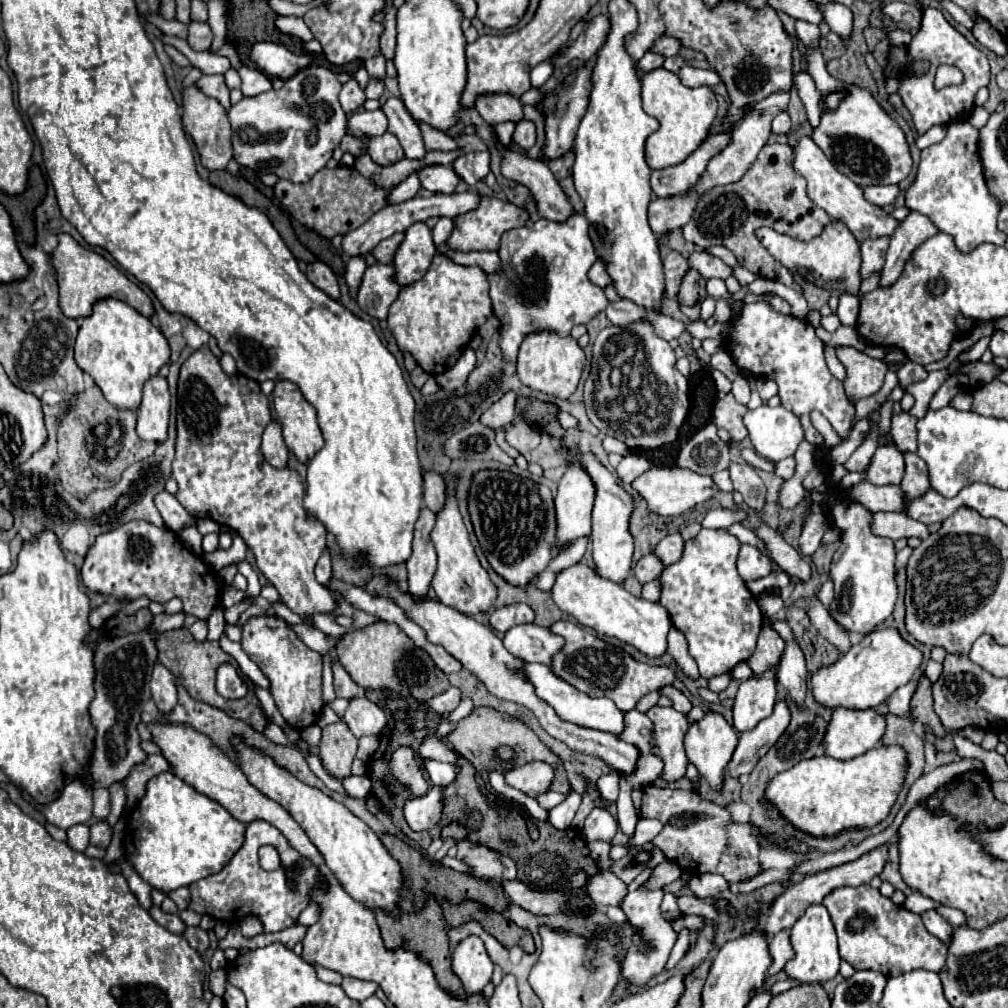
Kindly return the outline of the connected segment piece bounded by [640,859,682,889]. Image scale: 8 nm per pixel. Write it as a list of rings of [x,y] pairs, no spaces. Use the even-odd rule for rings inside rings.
[[[666,859],[652,869],[650,879],[644,885],[640,885],[640,889],[662,889],[664,885],[676,881],[680,875],[682,875],[682,869],[674,861]]]

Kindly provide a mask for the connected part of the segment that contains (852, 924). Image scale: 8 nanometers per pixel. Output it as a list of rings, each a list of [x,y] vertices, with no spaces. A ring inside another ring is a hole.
[[[870,885],[840,887],[834,889],[822,905],[828,909],[836,927],[840,957],[854,969],[874,969],[886,977],[902,975],[914,969],[928,969],[936,973],[942,969],[946,945],[928,933],[920,915],[908,911],[904,905],[892,903],[892,899],[884,897],[878,889]],[[860,915],[864,917],[862,921],[858,921]]]

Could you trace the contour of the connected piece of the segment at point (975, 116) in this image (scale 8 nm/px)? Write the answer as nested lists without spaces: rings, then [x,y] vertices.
[[[976,107],[972,113],[970,113],[970,117],[968,117],[968,123],[972,125],[972,127],[976,127],[976,129],[982,129],[986,123],[988,123],[988,111],[984,109],[984,107]]]

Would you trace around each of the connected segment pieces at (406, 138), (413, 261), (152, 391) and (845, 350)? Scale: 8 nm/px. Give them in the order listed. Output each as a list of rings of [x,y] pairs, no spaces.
[[[398,97],[386,99],[386,103],[382,105],[382,111],[388,117],[388,131],[398,137],[406,157],[408,159],[424,157],[426,147],[424,147],[424,141],[420,135],[420,127],[410,117],[410,113],[404,109],[402,99],[398,99]]]
[[[414,223],[406,229],[406,239],[396,251],[394,267],[396,267],[396,281],[400,285],[410,285],[424,277],[428,265],[436,255],[436,245],[432,241],[432,231],[426,223]]]
[[[162,375],[150,377],[144,383],[142,403],[138,407],[138,435],[146,441],[164,441],[168,431],[170,393],[168,381]]]
[[[838,347],[836,349],[838,359],[846,367],[846,393],[852,401],[858,401],[862,397],[870,397],[876,391],[880,391],[886,375],[886,363],[869,357],[864,351],[858,351],[854,347]]]

